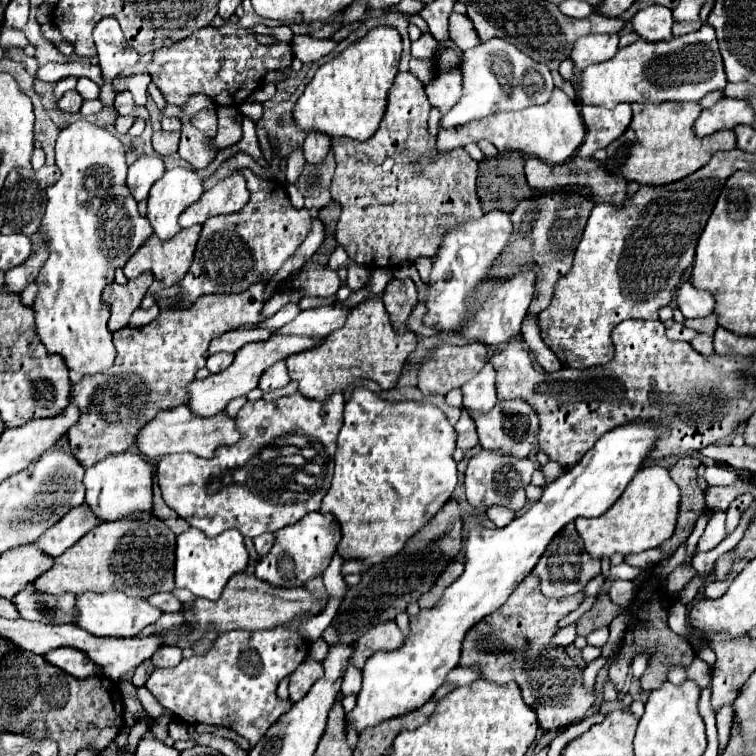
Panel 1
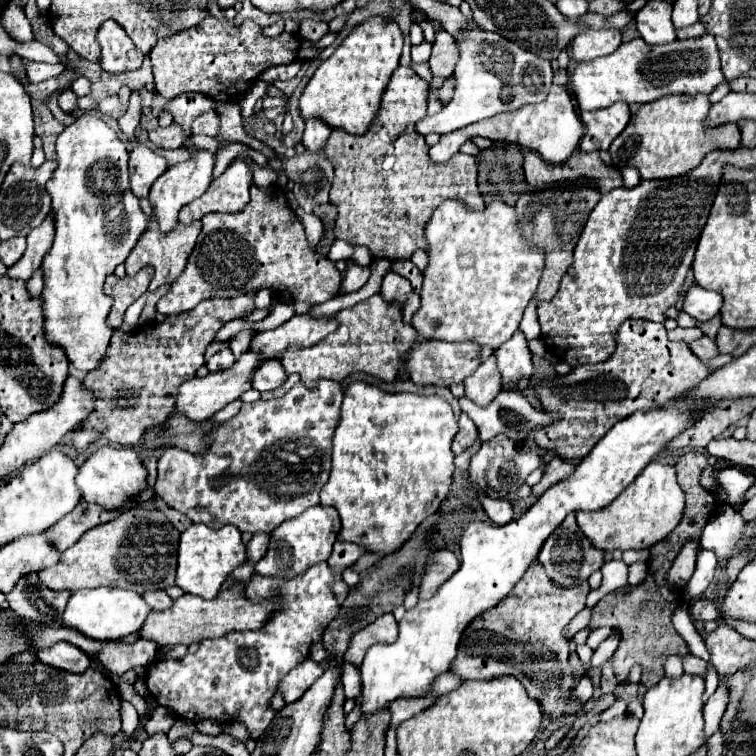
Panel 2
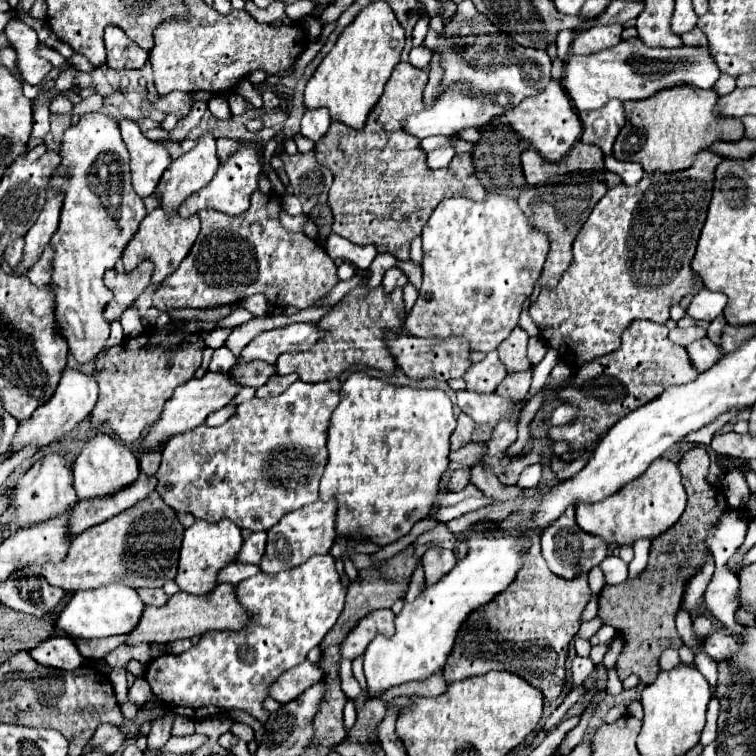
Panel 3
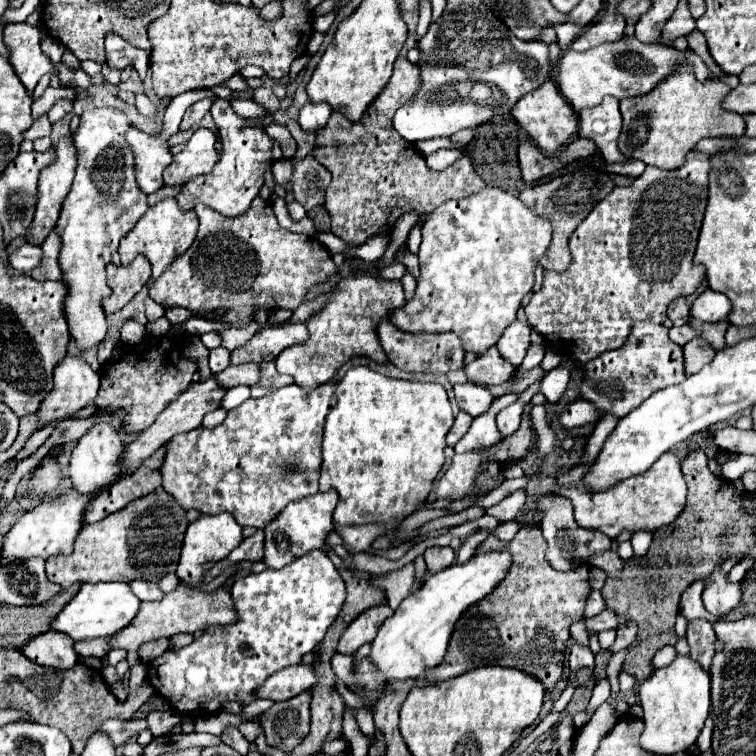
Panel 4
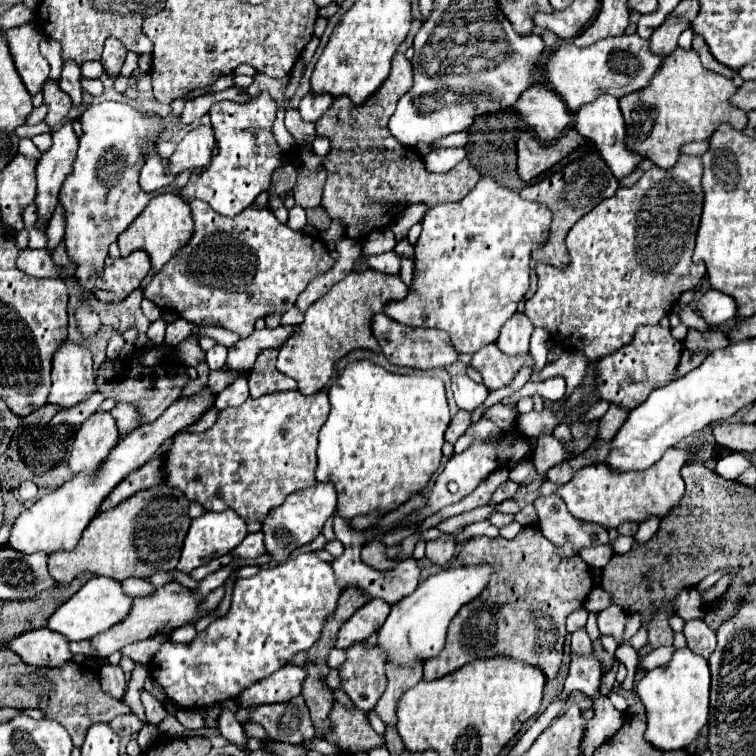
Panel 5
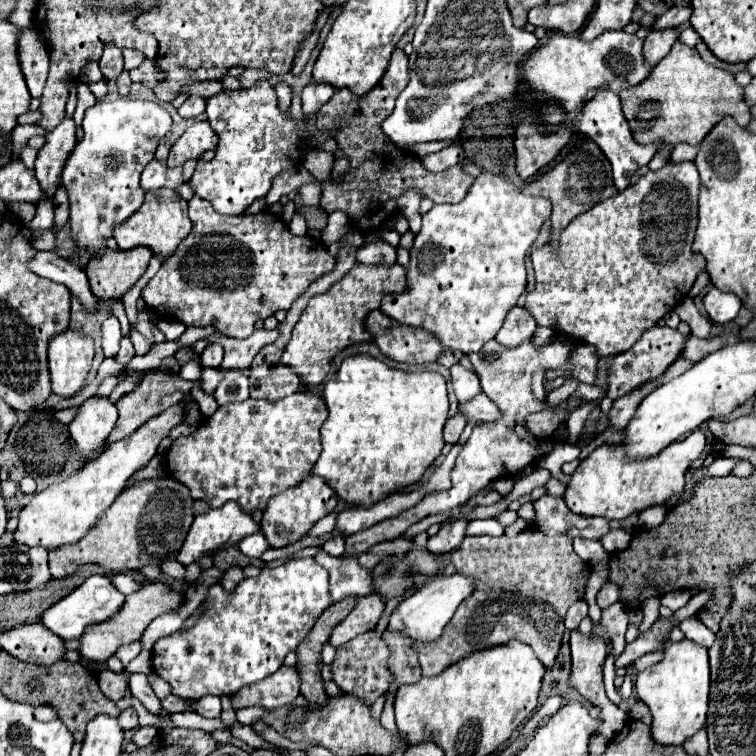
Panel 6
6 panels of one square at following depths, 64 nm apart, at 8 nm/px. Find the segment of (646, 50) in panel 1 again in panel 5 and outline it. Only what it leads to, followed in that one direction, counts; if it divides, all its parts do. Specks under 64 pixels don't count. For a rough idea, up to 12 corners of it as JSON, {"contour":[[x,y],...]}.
{"contour":[[562,40],[544,76],[570,112],[636,92],[660,68],[648,40]]}

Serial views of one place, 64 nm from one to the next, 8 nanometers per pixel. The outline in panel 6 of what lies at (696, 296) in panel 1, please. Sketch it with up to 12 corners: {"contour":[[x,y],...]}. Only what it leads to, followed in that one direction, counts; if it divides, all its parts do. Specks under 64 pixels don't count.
{"contour":[[712,288],[704,296],[708,316],[718,324],[734,320],[744,302]]}

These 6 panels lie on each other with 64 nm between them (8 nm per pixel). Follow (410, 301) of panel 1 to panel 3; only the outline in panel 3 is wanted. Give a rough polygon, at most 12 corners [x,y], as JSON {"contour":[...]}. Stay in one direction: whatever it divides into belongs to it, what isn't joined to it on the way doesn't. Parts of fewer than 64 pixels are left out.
{"contour":[[398,266],[384,274],[382,286],[392,292],[408,282]]}

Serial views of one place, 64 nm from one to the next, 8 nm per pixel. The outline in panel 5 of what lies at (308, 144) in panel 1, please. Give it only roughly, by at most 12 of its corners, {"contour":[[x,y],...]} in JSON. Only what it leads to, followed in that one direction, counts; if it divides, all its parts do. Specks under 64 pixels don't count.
{"contour":[[308,92],[300,100],[300,114],[316,122],[332,104],[330,94]]}

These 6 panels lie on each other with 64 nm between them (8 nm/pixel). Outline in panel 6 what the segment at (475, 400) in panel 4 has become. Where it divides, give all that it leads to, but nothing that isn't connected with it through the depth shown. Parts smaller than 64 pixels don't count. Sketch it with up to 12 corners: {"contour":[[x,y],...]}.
{"contour":[[460,362],[450,368],[458,402],[482,390],[478,376]]}

